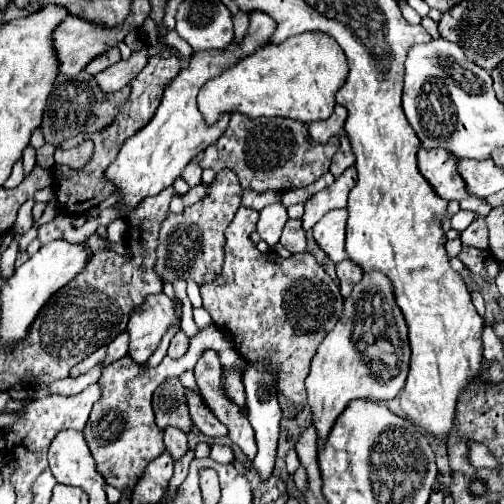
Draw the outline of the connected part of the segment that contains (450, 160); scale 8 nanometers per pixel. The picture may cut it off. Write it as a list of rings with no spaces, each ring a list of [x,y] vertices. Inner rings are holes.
[[[444,148],[436,150],[418,150],[418,170],[430,182],[434,192],[446,200],[464,200],[470,198],[468,190],[464,190],[464,182],[460,172],[456,170],[458,158],[448,154]]]

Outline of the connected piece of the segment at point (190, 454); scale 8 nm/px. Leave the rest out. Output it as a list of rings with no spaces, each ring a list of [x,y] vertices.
[[[188,450],[186,456],[174,464],[174,476],[172,476],[172,480],[170,480],[170,494],[174,494],[176,488],[186,480],[192,458],[194,458],[194,450]]]

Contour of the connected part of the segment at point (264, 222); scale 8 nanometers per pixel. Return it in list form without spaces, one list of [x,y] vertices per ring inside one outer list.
[[[276,202],[276,204],[268,204],[260,210],[260,218],[258,218],[258,234],[264,242],[268,242],[270,246],[274,246],[280,238],[280,232],[284,228],[288,220],[288,214],[286,214],[286,206],[282,202]]]

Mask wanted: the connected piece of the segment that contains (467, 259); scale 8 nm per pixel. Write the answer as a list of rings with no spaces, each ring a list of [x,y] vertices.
[[[464,246],[458,258],[464,262],[464,266],[466,266],[470,272],[478,274],[480,278],[486,278],[486,272],[484,272],[484,250],[466,248],[466,246]]]

